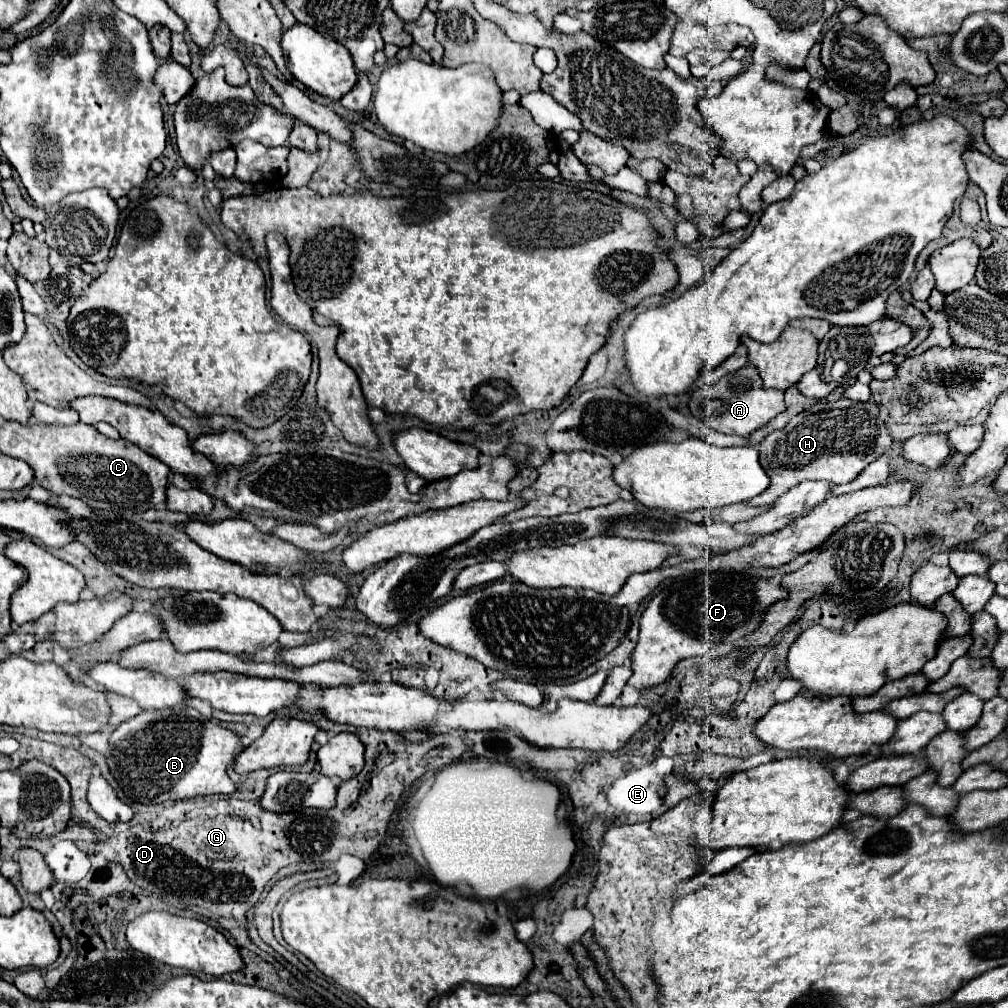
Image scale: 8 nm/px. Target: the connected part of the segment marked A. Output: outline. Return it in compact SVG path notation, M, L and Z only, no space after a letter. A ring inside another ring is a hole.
M747 365L731 375L725 375L713 385L705 385L693 391L691 395L691 413L705 421L711 429L725 433L725 435L741 435L749 437L753 431L765 427L771 419L787 409L783 401L783 391L779 389L765 389L763 381L753 365Z

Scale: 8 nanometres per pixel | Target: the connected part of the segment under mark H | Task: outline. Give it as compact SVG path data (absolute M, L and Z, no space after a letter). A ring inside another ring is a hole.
M839 399L835 403L815 403L811 409L795 415L783 429L769 433L759 443L759 463L771 479L771 485L765 493L753 497L751 505L735 503L717 509L701 509L691 511L679 517L685 517L693 523L709 523L709 521L725 521L737 523L747 521L759 513L765 513L767 507L753 505L771 505L787 493L791 487L799 485L805 479L825 479L835 485L853 481L869 463L879 459L891 447L891 435L881 419L881 409L877 403Z

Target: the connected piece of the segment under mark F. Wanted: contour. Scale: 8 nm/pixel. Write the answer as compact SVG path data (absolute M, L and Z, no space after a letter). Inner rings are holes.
M697 571L677 577L671 585L663 587L647 605L639 623L639 643L633 651L633 675L629 665L615 667L605 681L597 705L613 705L621 695L627 679L637 689L647 689L663 683L673 667L687 657L719 659L737 649L739 639L753 633L769 605L785 599L789 593L779 583L753 575L737 575L723 571Z

